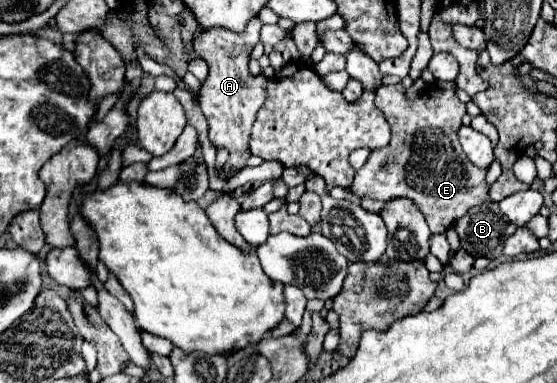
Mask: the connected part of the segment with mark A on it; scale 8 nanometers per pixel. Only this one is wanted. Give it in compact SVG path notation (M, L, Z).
M252 18L252 22L248 22L244 34L232 34L228 30L206 30L206 32L200 32L192 42L194 52L210 68L210 74L202 82L196 98L208 120L210 142L216 148L226 148L230 154L228 162L222 168L224 174L230 174L234 168L244 168L246 160L250 158L250 148L248 148L250 130L252 130L256 112L262 108L262 104L266 100L268 78L264 74L252 76L250 68L248 68L250 52L252 52L254 44L260 40L260 26L262 26L262 22L258 18Z

